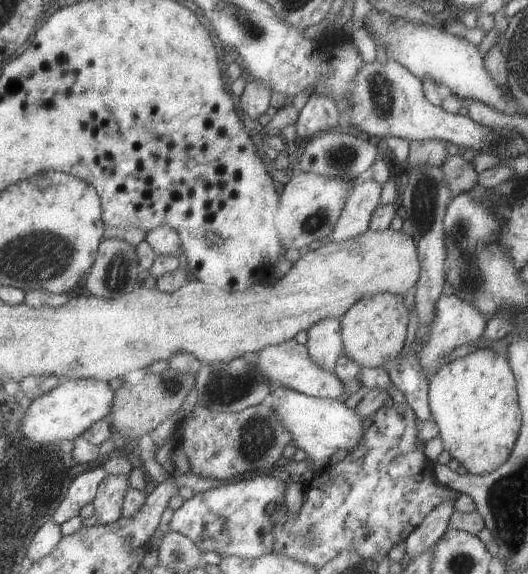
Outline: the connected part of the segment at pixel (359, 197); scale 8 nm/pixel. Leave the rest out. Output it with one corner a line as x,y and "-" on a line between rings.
373,178
363,183
356,183
347,196
341,215
328,237
329,242
349,241
369,230
373,211
379,206
381,190
381,185

